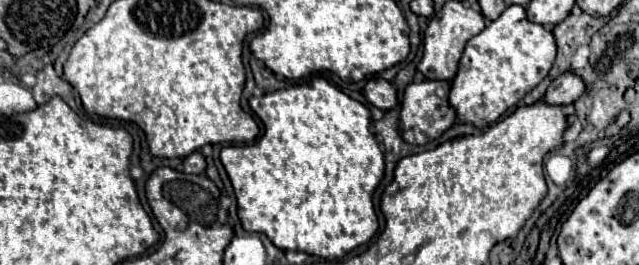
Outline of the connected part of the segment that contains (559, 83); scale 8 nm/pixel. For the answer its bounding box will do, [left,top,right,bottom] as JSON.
[544,72,586,106]

